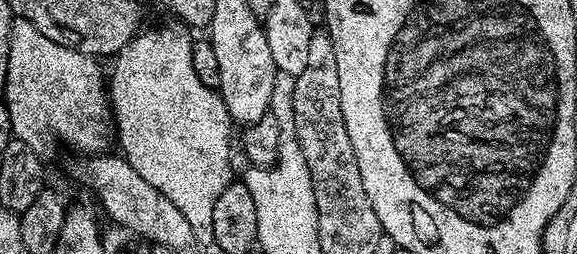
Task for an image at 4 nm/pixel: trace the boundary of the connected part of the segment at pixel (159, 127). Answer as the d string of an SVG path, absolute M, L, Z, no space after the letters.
M177 24L174 25L162 25L159 29L143 28L116 54L112 61L114 70L111 73L109 70L108 73L108 100L112 110L112 119L116 124L116 139L117 142L119 139L122 143L121 156L125 157L126 162L134 168L136 175L140 175L140 179L152 183L152 187L156 187L156 191L160 191L160 195L164 195L172 203L176 203L180 215L184 215L184 219L188 219L192 231L212 229L212 210L216 208L216 199L220 199L224 187L228 187L232 180L232 174L230 174L230 129L232 130L232 122L222 94L217 89L204 87L204 83L200 83L200 79L196 76L196 71L192 67L194 41L192 37L189 37L191 34L185 28L179 27Z

